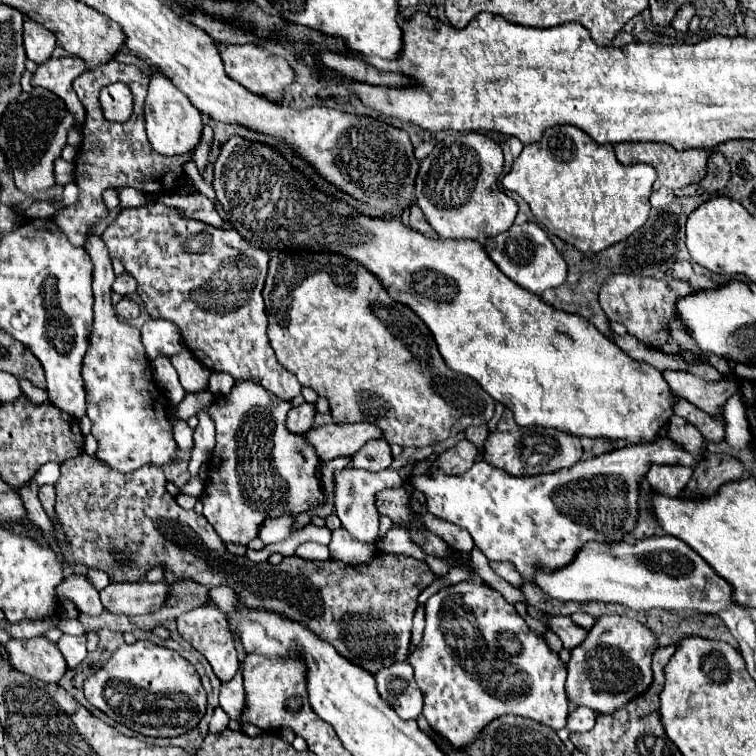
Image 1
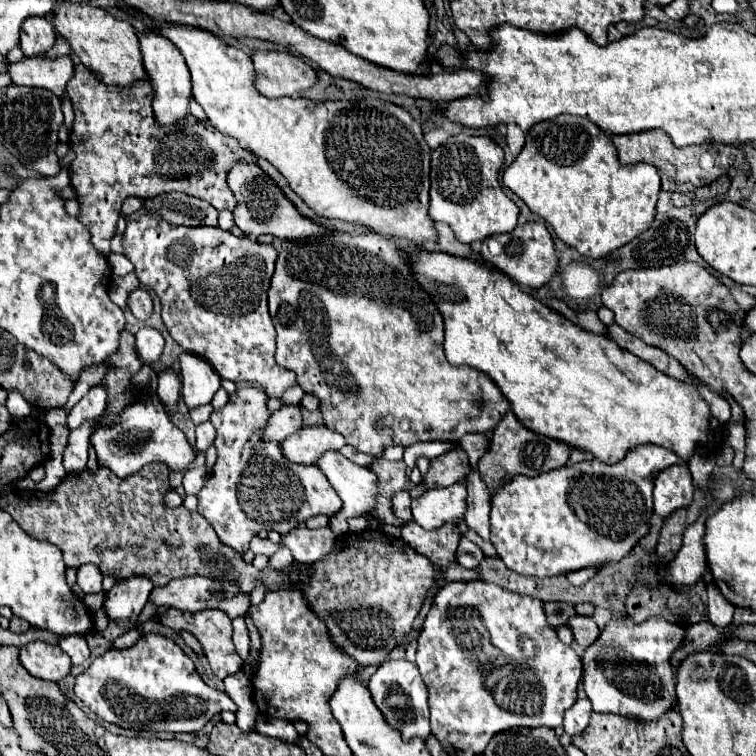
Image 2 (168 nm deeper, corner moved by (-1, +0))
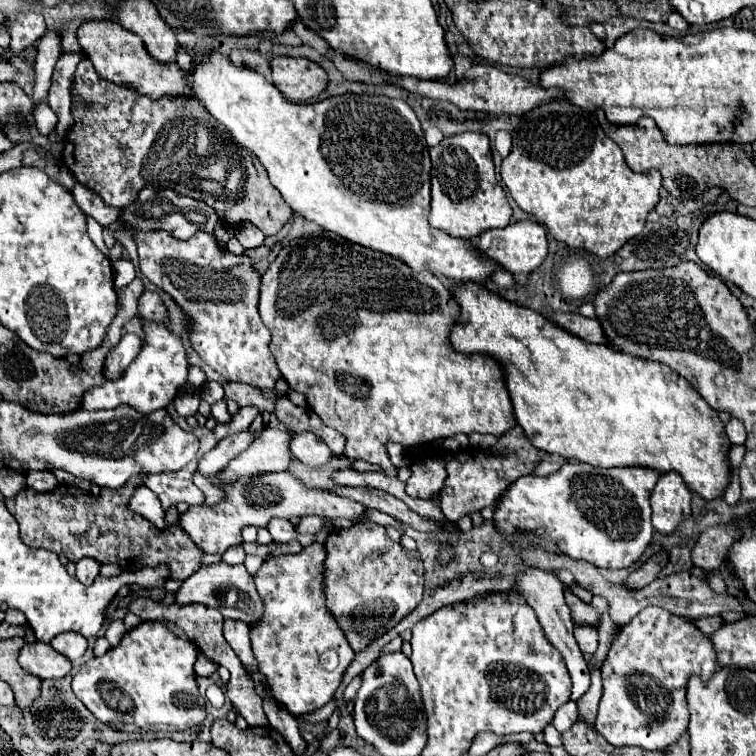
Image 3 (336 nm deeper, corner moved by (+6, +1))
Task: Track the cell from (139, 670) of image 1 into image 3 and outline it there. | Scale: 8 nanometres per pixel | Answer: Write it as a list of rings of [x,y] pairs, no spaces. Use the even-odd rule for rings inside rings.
[[[144,621],[128,631],[118,647],[112,647],[102,657],[84,663],[72,679],[72,691],[102,723],[116,731],[186,731],[200,725],[206,717],[206,697],[200,695],[194,675],[196,647],[190,641],[178,639],[170,629],[156,621]]]

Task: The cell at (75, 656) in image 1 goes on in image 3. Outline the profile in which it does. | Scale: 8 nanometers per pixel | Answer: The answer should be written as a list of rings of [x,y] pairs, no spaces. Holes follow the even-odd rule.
[[[64,633],[64,635],[56,635],[56,639],[50,641],[50,645],[62,653],[64,657],[68,657],[70,661],[76,661],[84,655],[86,651],[86,639],[82,635],[76,633]]]

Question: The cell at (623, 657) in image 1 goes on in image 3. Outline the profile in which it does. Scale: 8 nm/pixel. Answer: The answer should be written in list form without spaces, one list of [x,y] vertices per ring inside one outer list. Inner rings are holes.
[[[650,605],[618,631],[608,657],[600,667],[604,691],[594,727],[616,747],[668,747],[688,727],[684,695],[690,673],[708,681],[716,669],[718,665],[712,639],[704,635],[694,621]]]

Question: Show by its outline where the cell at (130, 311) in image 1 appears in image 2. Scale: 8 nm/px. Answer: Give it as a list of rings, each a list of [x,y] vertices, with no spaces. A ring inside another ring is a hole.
[[[137,288],[135,292],[131,292],[129,310],[135,314],[135,318],[147,320],[153,314],[153,300],[151,300],[149,292],[143,288]]]

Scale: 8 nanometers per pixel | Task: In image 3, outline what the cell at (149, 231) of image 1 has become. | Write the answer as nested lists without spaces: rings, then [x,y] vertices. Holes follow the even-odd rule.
[[[124,223],[124,231],[138,247],[142,275],[166,291],[186,313],[192,349],[226,381],[248,383],[266,391],[276,389],[282,375],[268,349],[270,331],[258,313],[262,273],[250,257],[246,253],[234,255],[228,249],[220,249],[216,237],[204,231],[198,231],[188,241],[180,241],[174,235],[168,235],[168,231],[136,231],[134,227],[128,227],[128,223]]]

